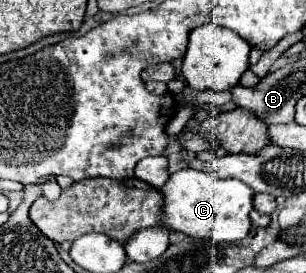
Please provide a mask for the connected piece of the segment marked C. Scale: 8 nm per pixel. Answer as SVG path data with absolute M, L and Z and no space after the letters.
M182 169L170 175L170 179L160 187L164 205L164 225L172 231L180 231L194 239L212 239L234 243L242 241L250 231L250 211L254 191L238 179L220 179L208 171Z

